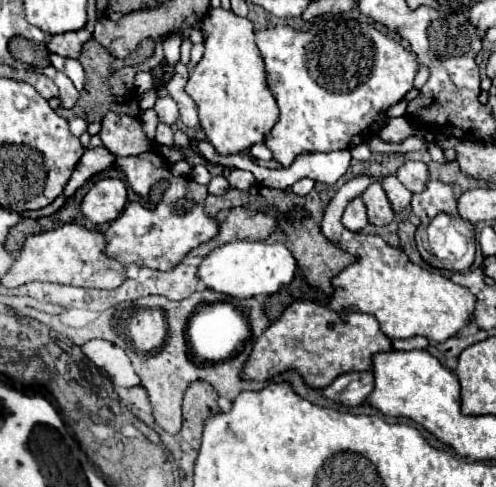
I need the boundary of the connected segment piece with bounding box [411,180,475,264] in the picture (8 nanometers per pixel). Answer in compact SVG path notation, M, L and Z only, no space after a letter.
M429 180L429 182L425 184L423 192L413 194L411 210L413 210L413 212L419 216L419 220L421 220L421 224L419 224L419 228L417 228L417 238L415 238L415 240L417 240L417 248L419 248L421 256L423 256L429 264L431 264L431 252L429 252L429 248L427 248L425 230L427 230L429 222L431 222L437 214L445 212L445 214L453 216L453 220L455 220L455 224L457 224L457 230L459 230L461 234L465 234L465 238L475 236L473 226L471 226L469 222L465 222L463 218L459 218L459 214L457 214L457 198L455 198L455 194L453 194L453 190L451 190L449 184L443 184L443 182L439 182L439 180Z

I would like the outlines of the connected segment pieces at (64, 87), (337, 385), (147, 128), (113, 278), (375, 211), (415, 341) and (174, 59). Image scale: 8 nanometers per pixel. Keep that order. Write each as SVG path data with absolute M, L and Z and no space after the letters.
M52 65L46 68L32 67L31 69L49 76L51 80L55 80L55 84L59 88L59 100L61 100L61 106L63 108L73 108L75 106L75 102L79 98L79 92L77 92L77 88L73 86L73 82L63 72L59 72Z
M349 372L335 378L327 388L323 388L323 398L333 400L341 406L359 406L373 390L373 374L371 372Z
M153 110L143 112L143 116L141 116L141 126L143 126L143 132L145 132L145 136L147 136L149 140L155 138L155 128L157 128L157 124L159 124L159 120L157 120L157 114L155 114Z
M63 224L61 228L27 236L13 266L1 278L1 284L5 288L17 288L21 284L39 280L39 282L83 286L83 288L99 288L99 290L117 288L125 280L125 266L105 256L103 248L105 248L103 234L85 230L79 224Z
M379 182L369 184L369 188L361 194L361 200L367 204L367 216L369 216L371 224L387 226L387 224L393 222L395 214L391 210L387 194L385 194L385 190Z
M413 336L407 340L393 340L393 350L415 350L415 348L427 348L427 340L421 336Z
M171 34L167 36L167 40L163 42L163 50L165 50L165 62L175 66L179 62L179 48L181 48L181 38Z

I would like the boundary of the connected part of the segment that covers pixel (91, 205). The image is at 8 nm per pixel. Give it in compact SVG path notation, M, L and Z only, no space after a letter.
M105 178L99 180L97 186L91 186L91 190L85 194L81 202L81 212L93 224L105 224L121 214L125 202L127 202L125 184L117 178Z

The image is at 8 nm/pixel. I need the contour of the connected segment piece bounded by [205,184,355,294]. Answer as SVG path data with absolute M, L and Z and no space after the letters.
M253 184L247 190L229 188L221 196L207 196L205 198L205 212L209 216L217 216L221 210L237 208L237 206L243 206L243 208L249 208L249 210L257 210L257 212L265 212L265 214L273 216L277 220L281 232L289 240L289 250L291 250L293 258L297 260L297 266L299 266L301 274L305 276L307 284L311 284L313 288L319 288L325 294L331 294L331 278L335 278L345 266L349 266L355 260L347 252L335 248L331 242L327 242L325 236L321 234L323 206L321 206L319 194L315 190L311 190L307 196L297 196L293 192L273 190L273 188L263 186L263 184Z

